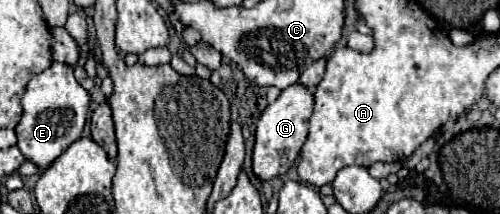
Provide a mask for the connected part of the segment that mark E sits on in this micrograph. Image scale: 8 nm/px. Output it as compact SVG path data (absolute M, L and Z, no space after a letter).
M54 61L46 71L34 75L22 97L22 119L16 125L16 147L26 161L32 161L36 167L50 167L76 139L80 139L86 115L90 109L88 91L74 79L72 67L66 63Z

